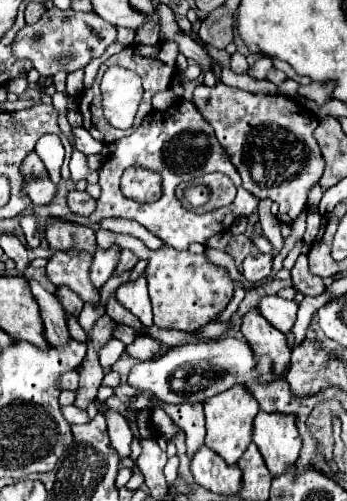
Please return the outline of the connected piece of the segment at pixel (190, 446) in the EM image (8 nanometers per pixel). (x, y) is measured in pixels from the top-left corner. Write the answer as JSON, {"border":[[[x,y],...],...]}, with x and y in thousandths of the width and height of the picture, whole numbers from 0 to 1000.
{"border":[[[522,804],[522,808],[447,808],[476,816],[476,824],[504,840],[516,856],[539,868],[539,912],[556,916],[556,908],[573,900],[591,876],[591,832],[585,832],[585,808],[579,804]]]}

